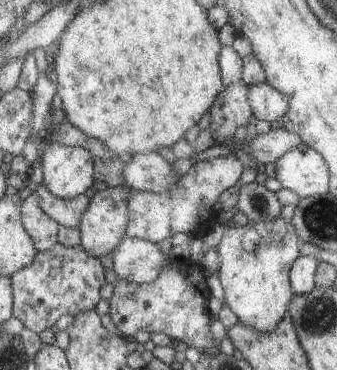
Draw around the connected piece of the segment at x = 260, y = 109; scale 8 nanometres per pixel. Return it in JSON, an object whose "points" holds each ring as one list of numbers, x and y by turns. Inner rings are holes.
{"points":[[267,81,247,86,253,116,259,121,274,122,289,112,289,99]]}

